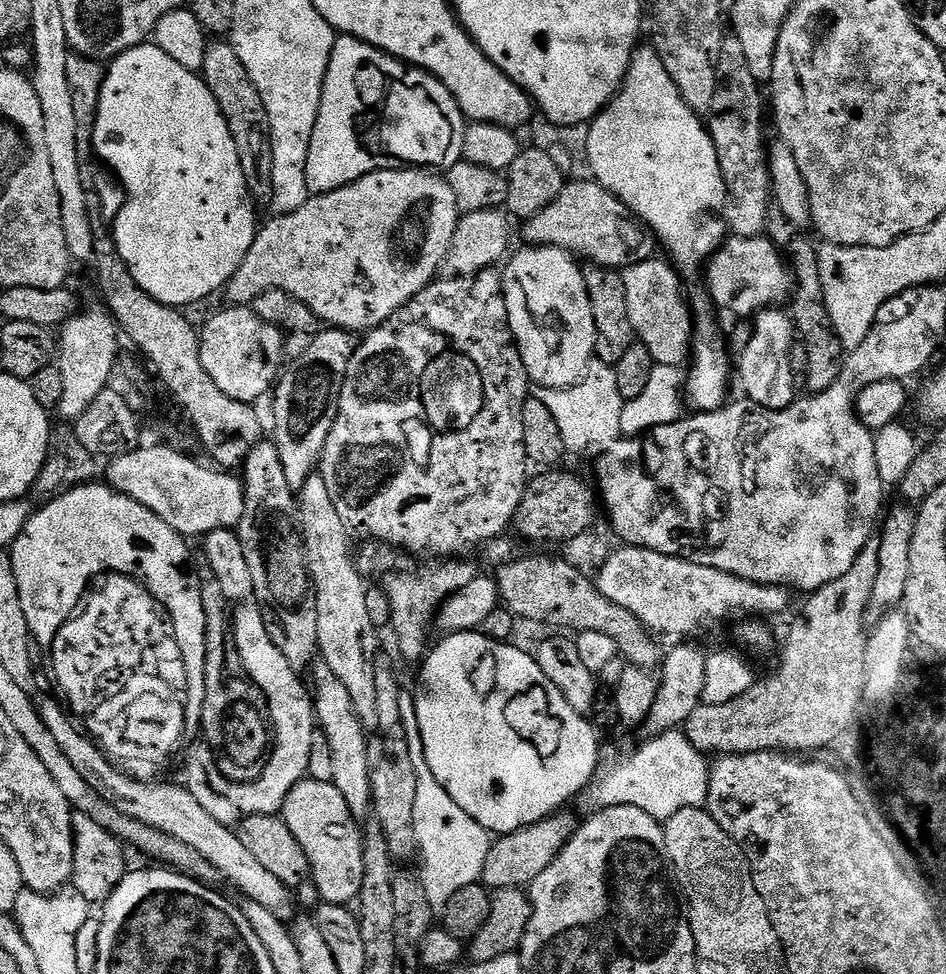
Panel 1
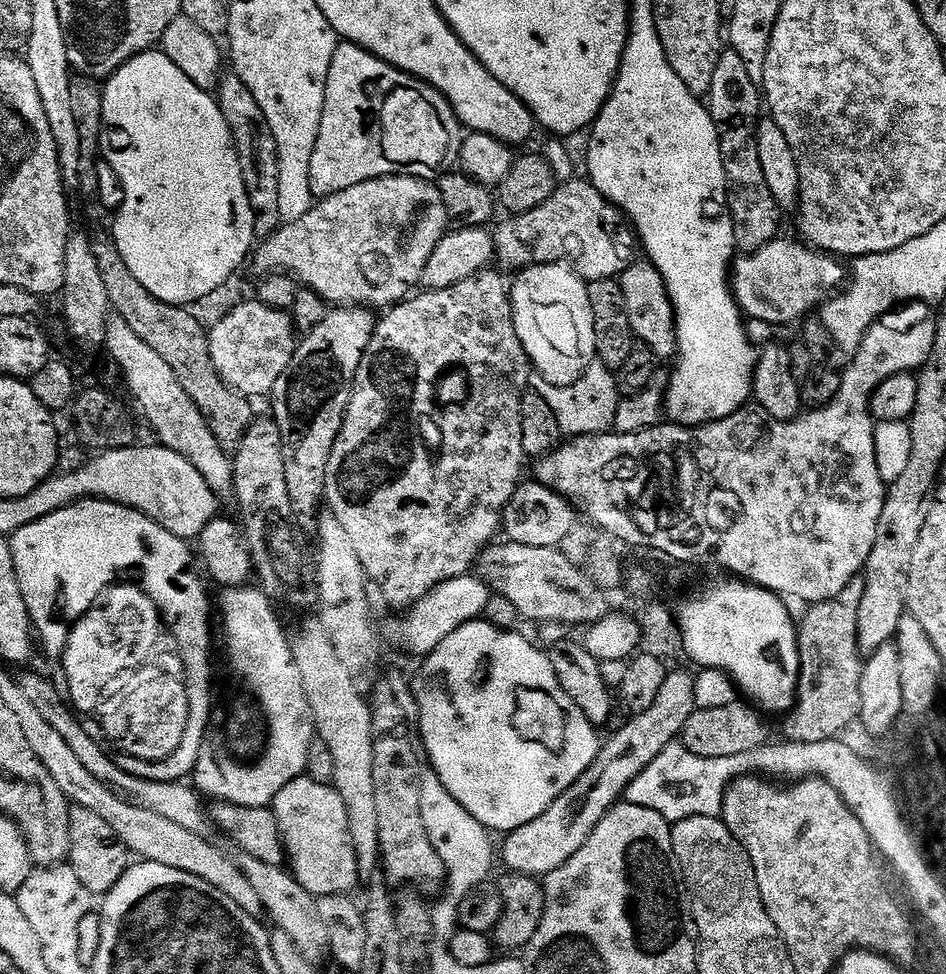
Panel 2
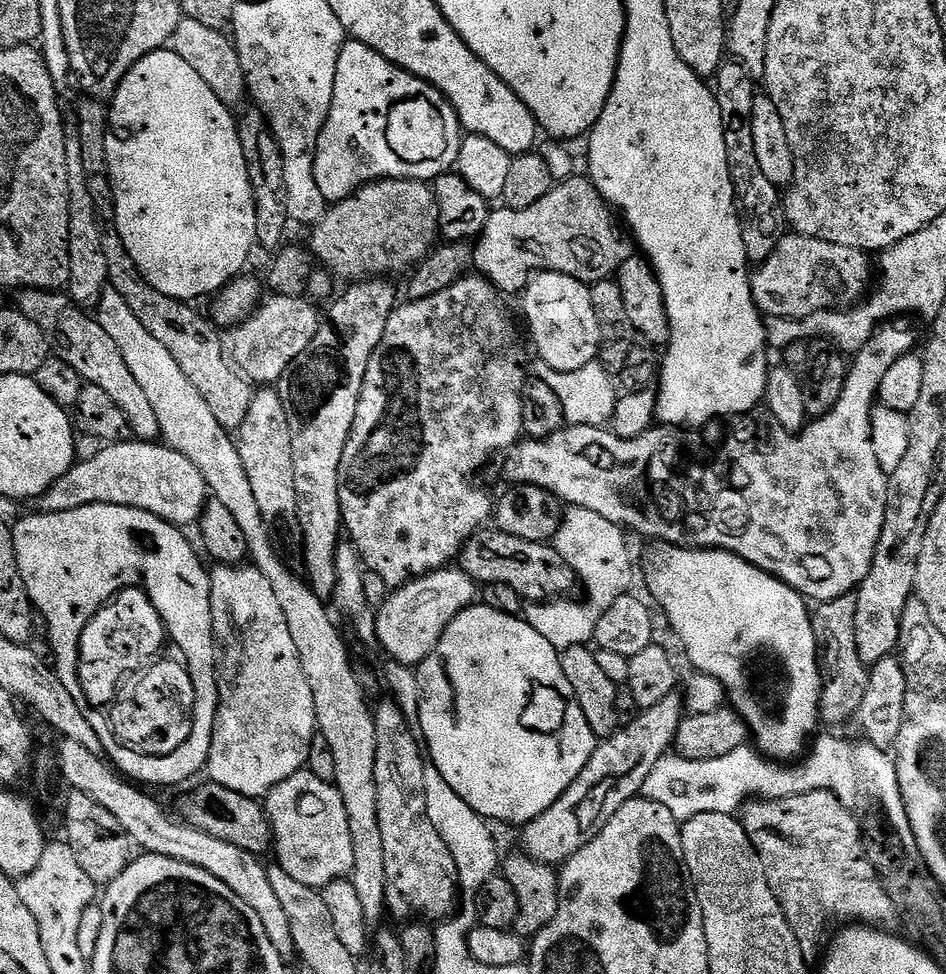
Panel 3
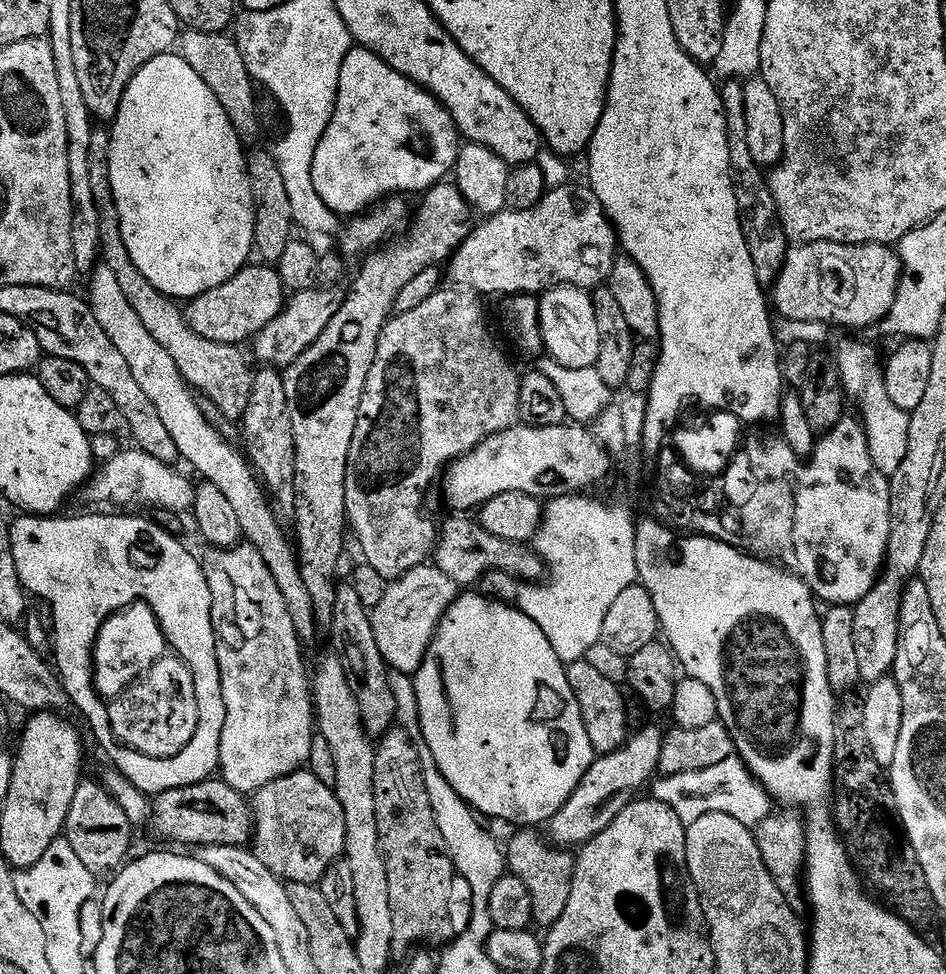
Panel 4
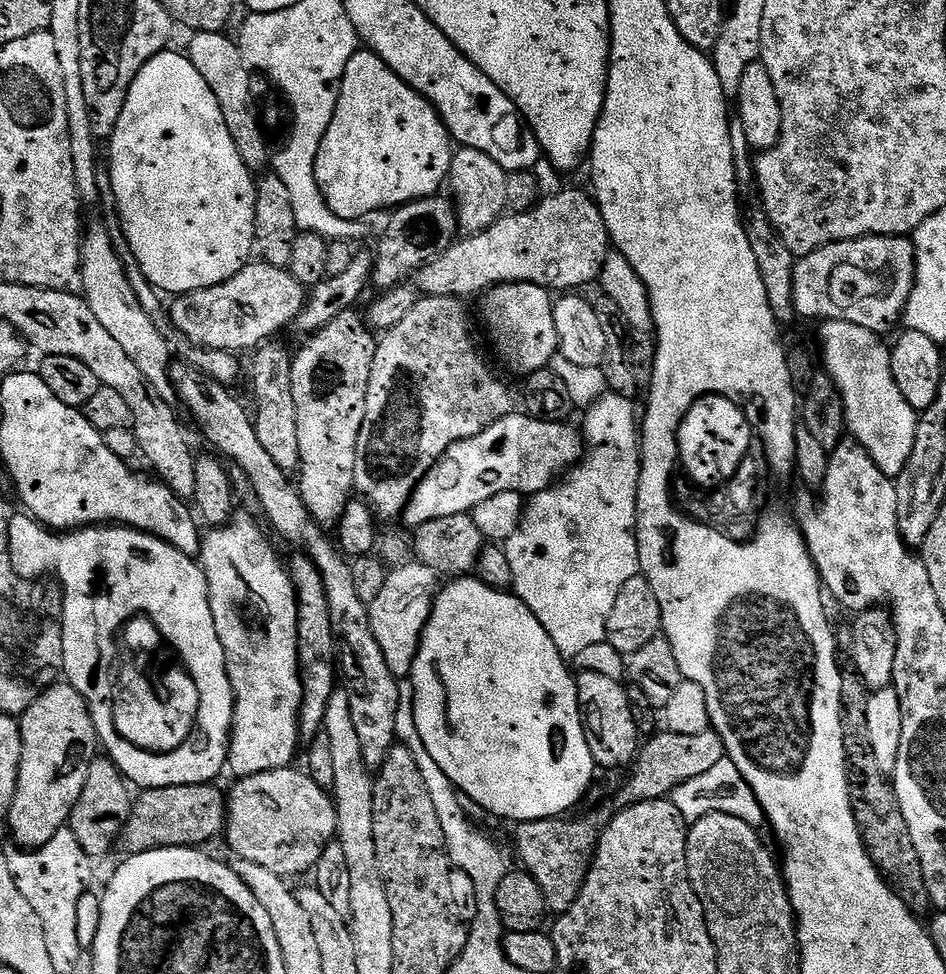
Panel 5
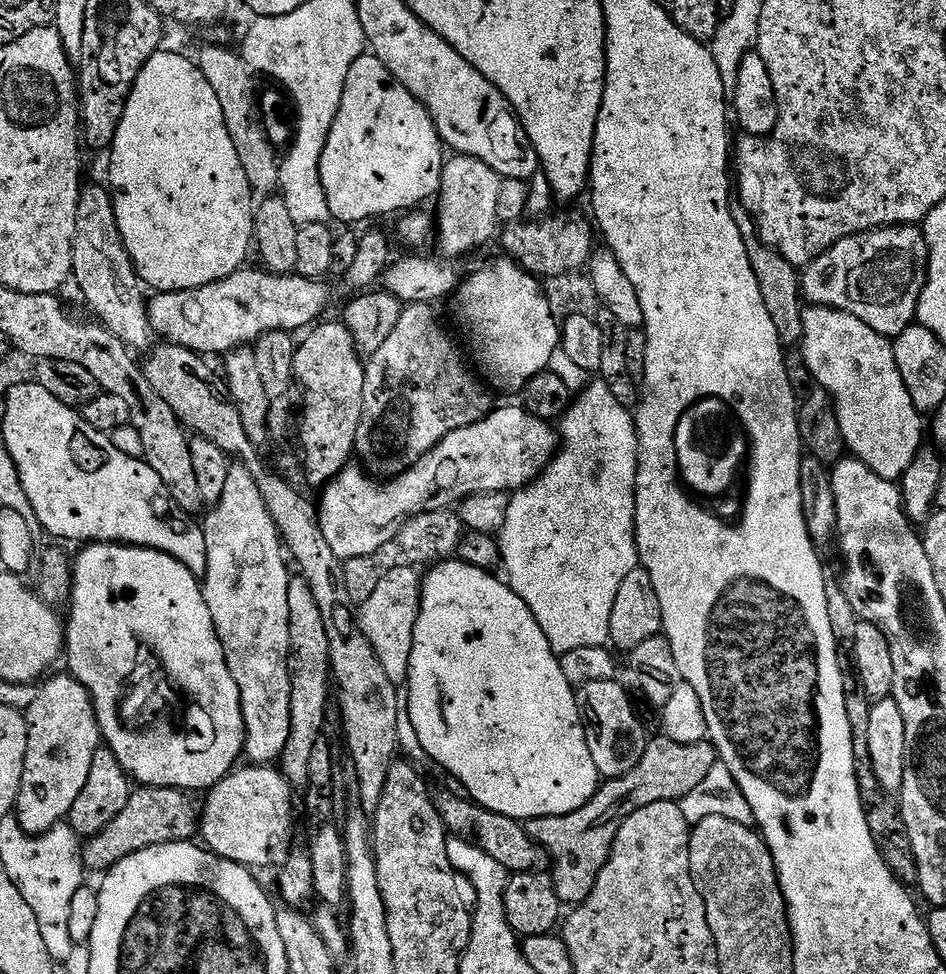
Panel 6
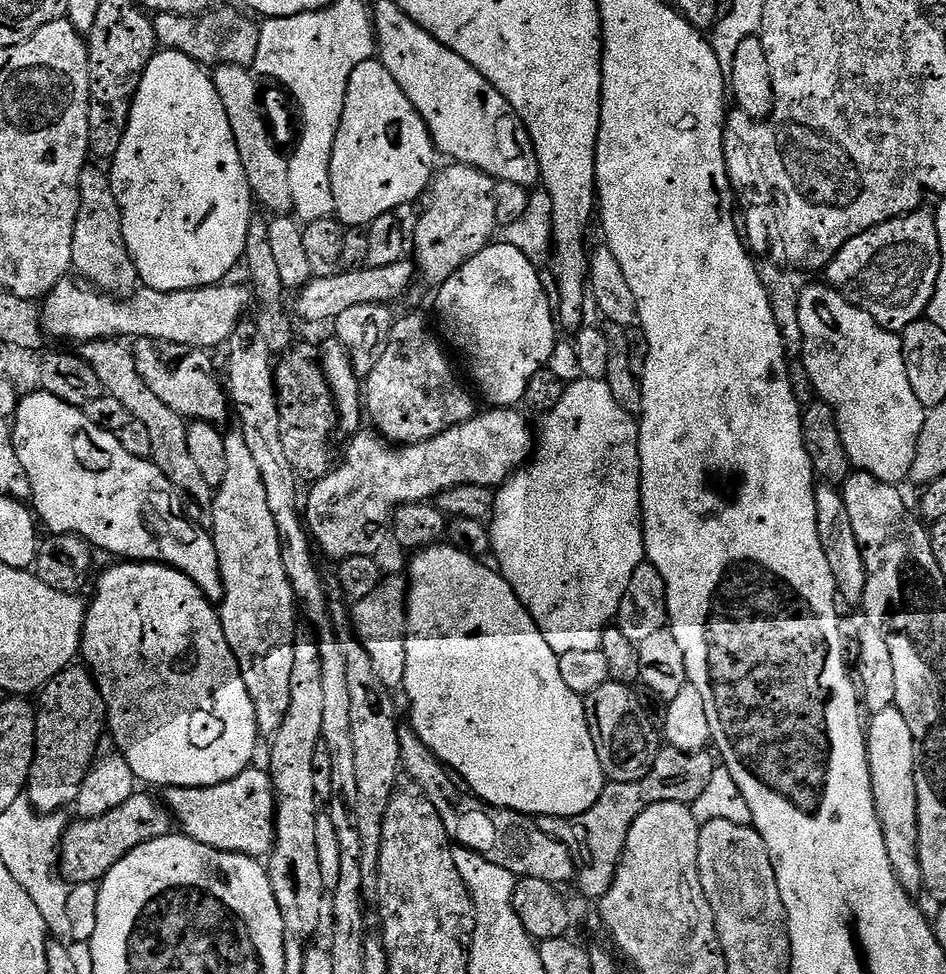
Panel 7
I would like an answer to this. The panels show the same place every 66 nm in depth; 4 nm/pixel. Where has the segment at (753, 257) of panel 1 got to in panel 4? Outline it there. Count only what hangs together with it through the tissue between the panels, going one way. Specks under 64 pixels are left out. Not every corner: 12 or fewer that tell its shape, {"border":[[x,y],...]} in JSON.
{"border":[[886,244],[789,247],[770,288],[786,320],[868,328],[888,317]]}

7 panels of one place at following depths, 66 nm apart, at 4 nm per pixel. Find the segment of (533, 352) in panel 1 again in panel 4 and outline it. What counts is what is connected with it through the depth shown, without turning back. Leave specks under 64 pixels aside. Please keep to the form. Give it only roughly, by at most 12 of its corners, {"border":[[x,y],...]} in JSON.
{"border":[[591,295],[539,297],[543,351],[570,370],[593,367],[600,335]]}

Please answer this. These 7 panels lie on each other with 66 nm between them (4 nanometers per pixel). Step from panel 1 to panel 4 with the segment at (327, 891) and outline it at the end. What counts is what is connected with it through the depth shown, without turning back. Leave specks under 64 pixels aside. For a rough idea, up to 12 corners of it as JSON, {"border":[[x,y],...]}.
{"border":[[291,772],[251,797],[254,851],[288,884],[343,857],[333,785]]}

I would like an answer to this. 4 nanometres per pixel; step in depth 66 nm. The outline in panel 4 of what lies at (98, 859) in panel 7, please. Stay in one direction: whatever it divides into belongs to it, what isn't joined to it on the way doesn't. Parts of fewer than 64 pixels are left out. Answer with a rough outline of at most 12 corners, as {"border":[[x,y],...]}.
{"border":[[224,780],[159,792],[150,828],[195,846],[244,846],[254,817]]}

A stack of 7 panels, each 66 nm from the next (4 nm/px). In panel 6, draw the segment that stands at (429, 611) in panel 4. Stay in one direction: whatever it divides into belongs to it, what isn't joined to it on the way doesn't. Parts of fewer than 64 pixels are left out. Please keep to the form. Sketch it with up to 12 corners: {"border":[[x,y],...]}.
{"border":[[383,573],[359,605],[390,682],[407,685],[422,576]]}

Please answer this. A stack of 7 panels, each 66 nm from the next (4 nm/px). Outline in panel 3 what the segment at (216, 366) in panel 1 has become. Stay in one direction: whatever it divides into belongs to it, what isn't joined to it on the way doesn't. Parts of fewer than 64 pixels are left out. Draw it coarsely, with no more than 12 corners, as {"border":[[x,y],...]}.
{"border":[[269,295],[226,336],[226,355],[272,386],[314,342],[322,312]]}

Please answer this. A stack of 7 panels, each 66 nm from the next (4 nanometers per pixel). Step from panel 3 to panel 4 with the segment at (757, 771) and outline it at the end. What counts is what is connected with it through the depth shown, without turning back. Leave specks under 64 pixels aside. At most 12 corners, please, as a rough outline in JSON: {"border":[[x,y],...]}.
{"border":[[735,754],[690,774],[661,775],[651,795],[685,826],[730,814],[742,826],[774,812]]}

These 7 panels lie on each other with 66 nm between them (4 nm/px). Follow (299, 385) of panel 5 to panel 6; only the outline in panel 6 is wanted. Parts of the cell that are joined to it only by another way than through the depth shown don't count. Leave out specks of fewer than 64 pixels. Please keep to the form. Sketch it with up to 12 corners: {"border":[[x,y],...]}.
{"border":[[343,322],[299,341],[302,472],[349,467],[365,361]]}

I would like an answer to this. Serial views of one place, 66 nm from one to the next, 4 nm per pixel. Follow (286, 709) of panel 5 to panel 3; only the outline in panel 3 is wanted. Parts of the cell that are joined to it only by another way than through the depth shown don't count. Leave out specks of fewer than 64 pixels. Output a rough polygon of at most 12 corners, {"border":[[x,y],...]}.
{"border":[[216,566],[206,776],[264,798],[301,772],[314,694],[278,594]]}

